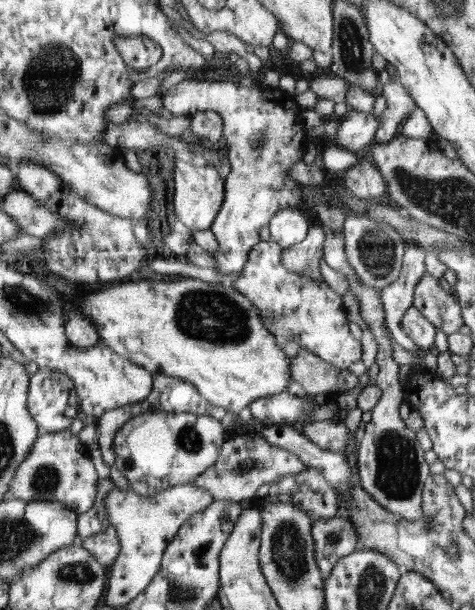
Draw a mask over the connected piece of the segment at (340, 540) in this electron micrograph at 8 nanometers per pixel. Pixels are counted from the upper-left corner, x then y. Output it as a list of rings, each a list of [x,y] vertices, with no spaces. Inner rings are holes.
[[[345,514],[313,522],[314,551],[322,578],[326,579],[338,559],[356,550],[358,537]]]

